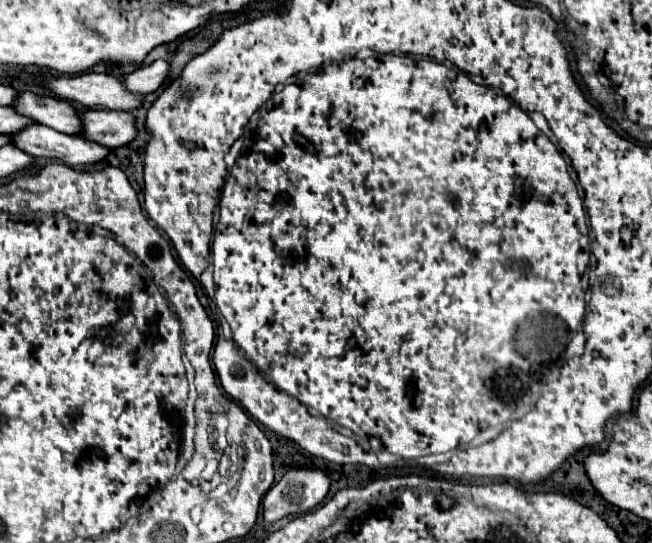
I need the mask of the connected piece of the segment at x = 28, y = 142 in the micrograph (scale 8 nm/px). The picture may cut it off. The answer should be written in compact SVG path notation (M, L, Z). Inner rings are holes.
M32 124L22 130L22 134L12 134L12 138L14 142L10 144L20 148L22 152L30 156L62 160L68 166L92 164L106 158L108 154L106 146L98 146L96 142L86 142L84 138L56 132L42 124Z

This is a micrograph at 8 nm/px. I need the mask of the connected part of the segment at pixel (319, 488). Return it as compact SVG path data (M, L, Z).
M288 470L264 496L264 522L274 524L284 516L312 510L328 494L328 488L330 480L322 470Z

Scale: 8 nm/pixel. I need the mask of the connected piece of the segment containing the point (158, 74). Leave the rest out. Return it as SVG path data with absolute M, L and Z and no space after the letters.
M156 60L148 66L142 64L134 72L122 74L118 78L122 84L126 84L126 90L130 90L132 94L150 94L160 88L166 74L168 74L168 62Z

